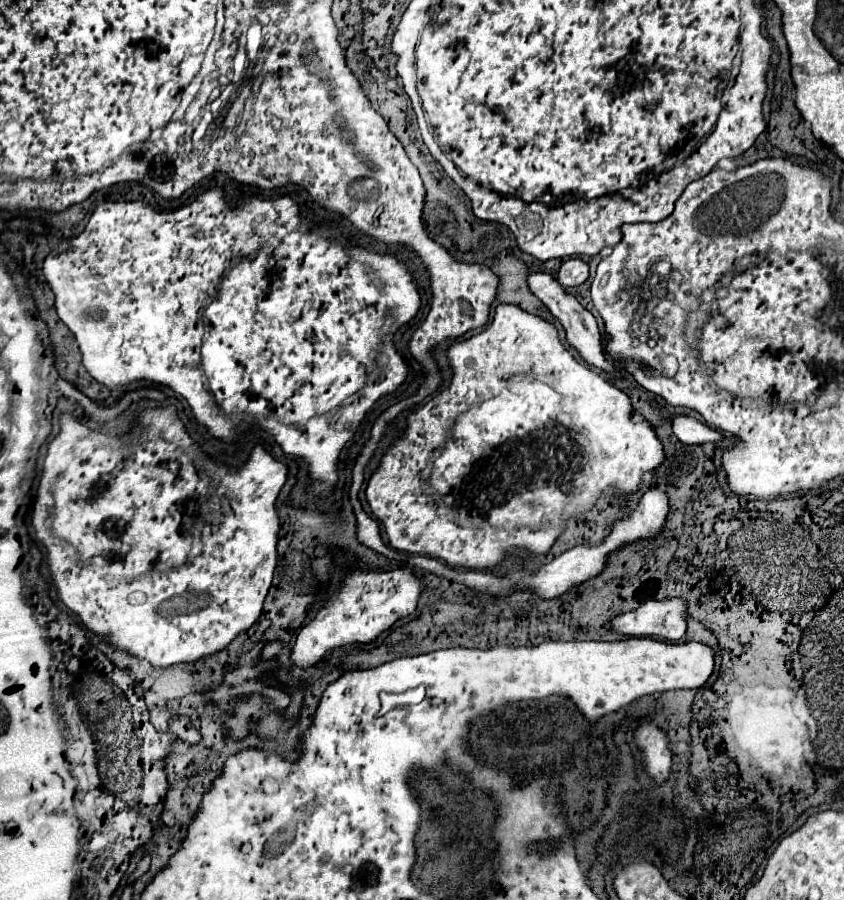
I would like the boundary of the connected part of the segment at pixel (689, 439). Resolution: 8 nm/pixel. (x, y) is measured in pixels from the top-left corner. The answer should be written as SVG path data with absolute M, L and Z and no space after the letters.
M674 415L674 419L672 419L672 431L686 445L722 443L724 441L724 437L716 429L700 423L698 419L686 417L686 415Z

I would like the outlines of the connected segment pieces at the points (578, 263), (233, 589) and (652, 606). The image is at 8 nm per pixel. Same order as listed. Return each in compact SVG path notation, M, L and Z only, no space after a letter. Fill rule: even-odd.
M572 257L572 259L562 263L556 279L566 289L568 287L578 287L588 279L588 263L582 261L580 257Z
M172 405L140 413L136 417L136 421L132 421L130 433L126 433L126 435L102 435L102 433L86 427L78 417L74 417L70 413L62 413L60 415L60 433L48 443L46 461L66 461L66 467L60 469L60 473L54 479L50 479L50 483L46 483L46 479L40 479L40 485L36 491L32 525L36 529L36 537L44 543L44 547L48 551L48 571L50 571L52 583L56 587L58 599L72 613L76 613L80 617L82 625L88 631L102 637L110 647L114 647L116 651L130 653L132 657L146 659L154 667L168 667L174 663L192 663L206 655L214 655L214 653L226 649L240 633L250 629L256 623L256 619L260 617L262 603L268 595L268 589L272 587L272 577L274 577L274 571L278 565L280 515L278 515L276 505L278 505L278 495L288 479L288 465L276 461L262 445L252 447L248 461L240 469L230 470L230 467L223 464L214 465L214 462L204 461L204 457L198 461L198 457L200 457L200 447L190 439L190 435ZM225 496L230 497L230 514L221 512Z
M672 597L664 601L650 599L636 611L624 613L612 619L612 629L620 635L634 637L662 637L666 641L678 641L686 633L688 601Z

